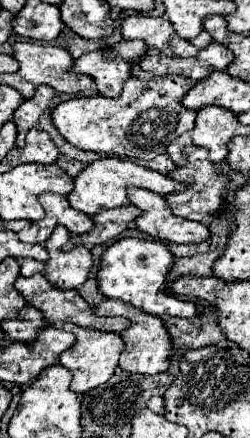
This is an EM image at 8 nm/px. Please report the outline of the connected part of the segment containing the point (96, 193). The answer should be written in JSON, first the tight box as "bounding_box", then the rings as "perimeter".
{"bounding_box":[67,158,185,216],"perimeter":[[[101,158],[93,164],[89,164],[73,182],[75,182],[75,188],[67,196],[67,200],[75,210],[85,212],[89,216],[95,216],[107,208],[127,206],[129,204],[129,198],[127,198],[129,186],[147,188],[147,190],[163,194],[163,196],[167,196],[171,192],[183,192],[185,190],[185,186],[181,182],[173,182],[173,178],[169,178],[167,174],[161,174],[157,170],[151,170],[151,168],[143,168],[131,160],[121,160],[121,158]]]}

